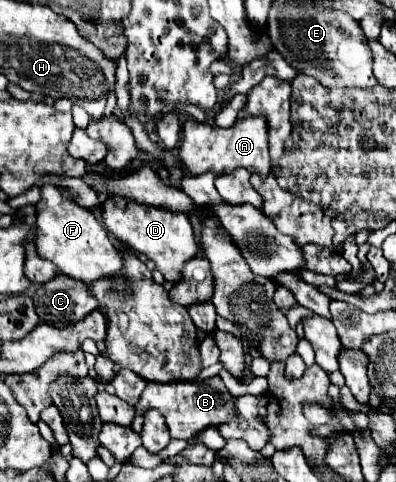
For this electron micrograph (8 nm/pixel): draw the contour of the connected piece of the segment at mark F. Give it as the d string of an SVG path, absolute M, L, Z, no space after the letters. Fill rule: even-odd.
M52 184L42 188L42 198L36 208L36 250L42 258L54 262L62 274L84 284L94 284L100 278L112 278L122 268L120 250L88 208L64 198Z

